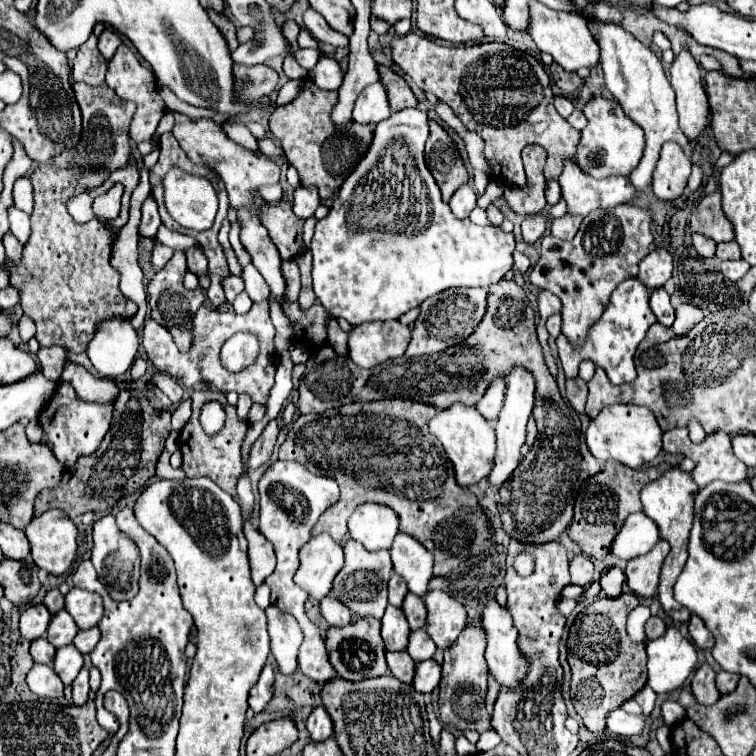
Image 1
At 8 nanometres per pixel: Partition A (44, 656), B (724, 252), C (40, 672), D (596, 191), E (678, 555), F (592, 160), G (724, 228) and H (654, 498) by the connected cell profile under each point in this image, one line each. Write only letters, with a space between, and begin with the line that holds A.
A
B
C
D
E H
F
G

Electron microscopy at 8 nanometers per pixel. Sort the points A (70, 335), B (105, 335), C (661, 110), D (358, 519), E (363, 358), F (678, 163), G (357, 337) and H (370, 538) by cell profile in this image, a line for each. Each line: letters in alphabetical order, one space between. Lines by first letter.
A
B
C
D H
E G
F

